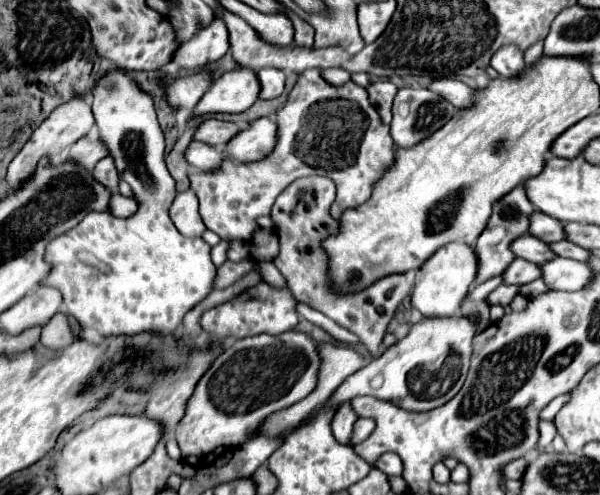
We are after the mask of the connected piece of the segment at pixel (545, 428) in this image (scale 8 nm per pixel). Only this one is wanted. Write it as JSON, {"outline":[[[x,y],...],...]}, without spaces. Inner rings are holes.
{"outline":[[[542,421],[540,423],[540,441],[538,441],[538,447],[546,449],[546,445],[550,445],[554,437],[556,437],[554,421]]]}

